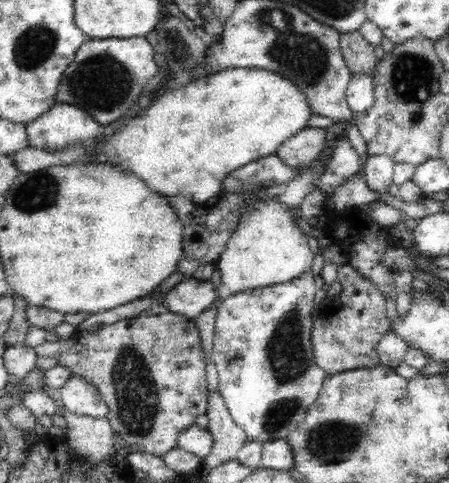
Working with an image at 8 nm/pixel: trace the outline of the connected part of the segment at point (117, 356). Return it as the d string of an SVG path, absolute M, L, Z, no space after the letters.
M155 304L134 317L103 325L93 334L76 331L69 338L45 341L34 349L39 357L55 358L58 365L67 366L73 375L94 383L108 406L112 430L123 440L137 444L142 453L162 457L178 446L179 434L195 423L197 416L207 412L207 362L199 329L193 319L168 312L163 305Z

